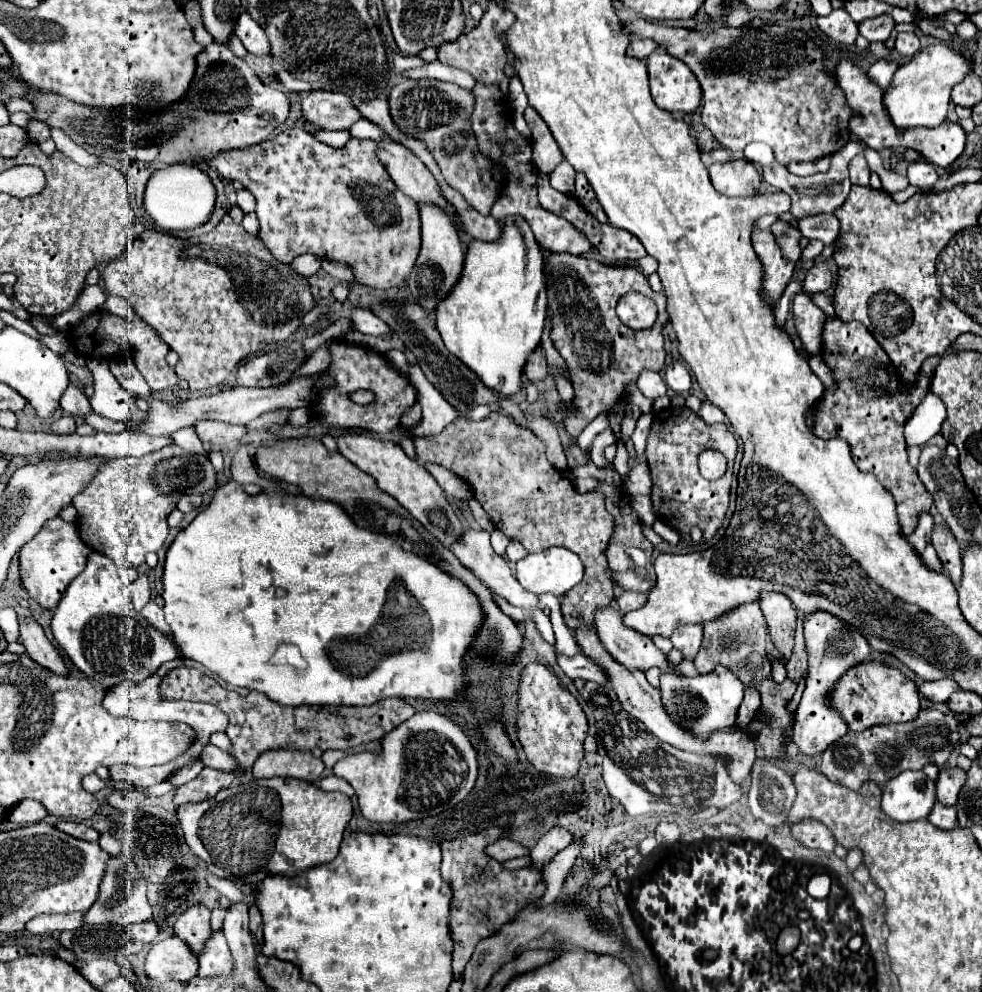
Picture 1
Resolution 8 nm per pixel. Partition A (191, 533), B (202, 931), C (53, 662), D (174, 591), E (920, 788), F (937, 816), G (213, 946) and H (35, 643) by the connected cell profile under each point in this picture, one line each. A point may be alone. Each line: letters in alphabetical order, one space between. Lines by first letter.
A D
B
C H
E
F
G

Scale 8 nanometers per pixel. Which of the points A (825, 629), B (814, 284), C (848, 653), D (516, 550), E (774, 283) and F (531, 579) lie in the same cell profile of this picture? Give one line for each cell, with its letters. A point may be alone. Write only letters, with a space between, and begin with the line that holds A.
A C
B
D
E
F

